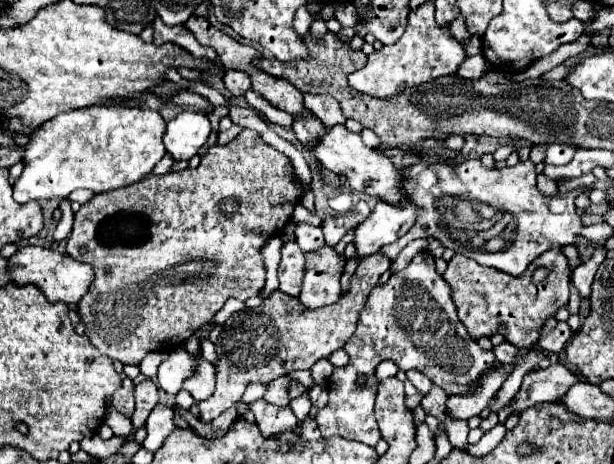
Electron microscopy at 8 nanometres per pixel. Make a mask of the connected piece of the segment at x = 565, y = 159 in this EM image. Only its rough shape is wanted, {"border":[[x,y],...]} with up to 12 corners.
{"border":[[549,144],[545,164],[569,164],[579,148]]}

